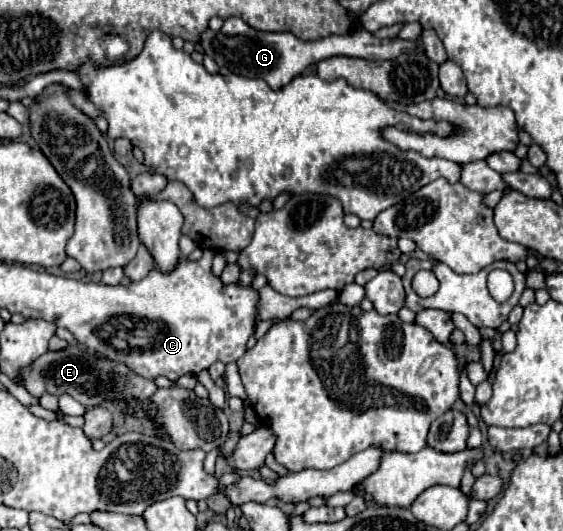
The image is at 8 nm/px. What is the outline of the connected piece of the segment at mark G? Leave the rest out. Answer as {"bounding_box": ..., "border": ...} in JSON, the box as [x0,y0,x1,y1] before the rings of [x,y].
{"bounding_box":[200,17,418,91],"border":[[[228,17],[220,31],[206,29],[202,33],[200,45],[204,47],[206,55],[210,55],[220,67],[228,67],[234,75],[248,77],[248,79],[264,79],[270,89],[278,91],[280,87],[288,85],[294,77],[306,71],[310,65],[336,57],[362,57],[362,59],[392,59],[400,53],[410,53],[418,45],[414,41],[402,39],[376,39],[366,29],[356,29],[348,35],[330,35],[318,41],[300,41],[292,33],[262,33],[246,25],[240,17]]]}

